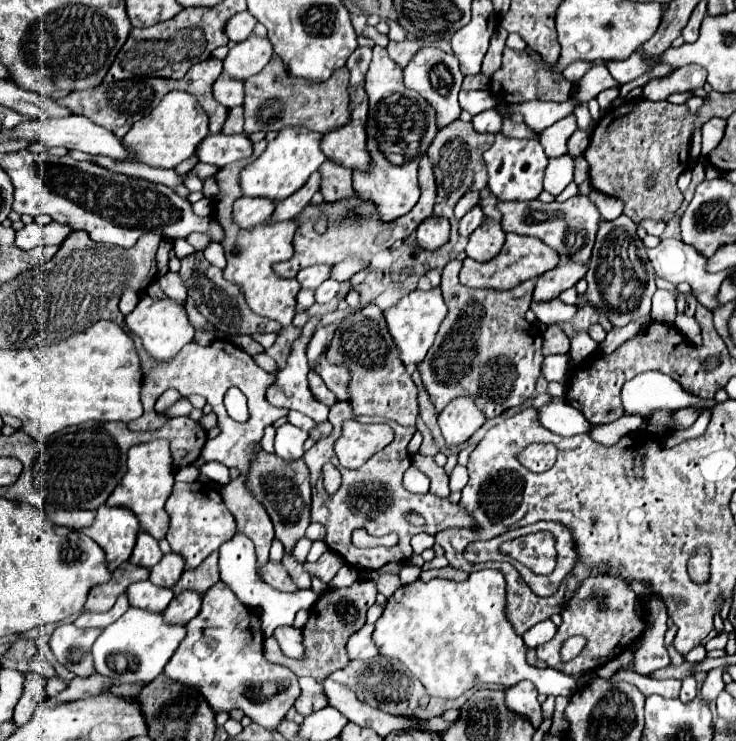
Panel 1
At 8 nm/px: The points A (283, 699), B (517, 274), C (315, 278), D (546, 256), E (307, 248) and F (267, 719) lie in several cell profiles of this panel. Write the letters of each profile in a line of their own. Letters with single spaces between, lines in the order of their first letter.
A F
B D
C
E

